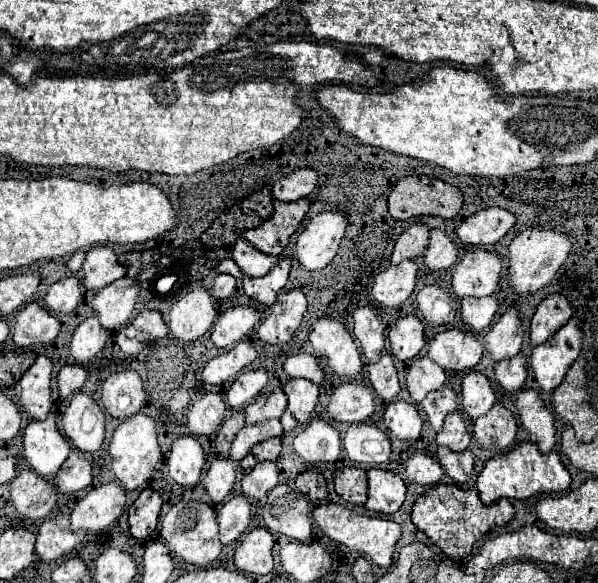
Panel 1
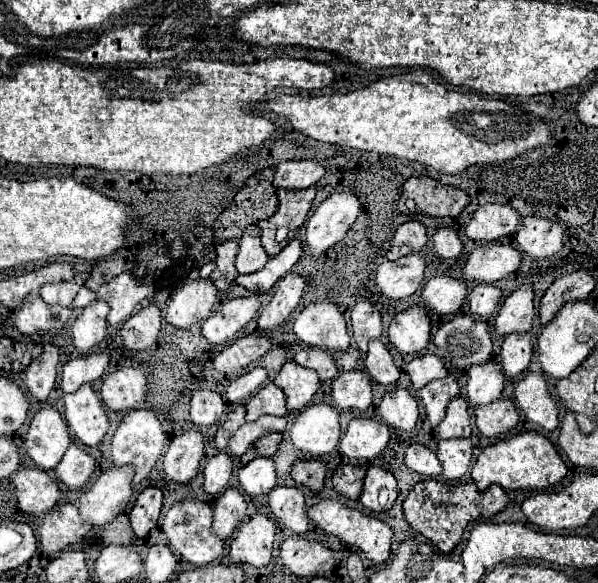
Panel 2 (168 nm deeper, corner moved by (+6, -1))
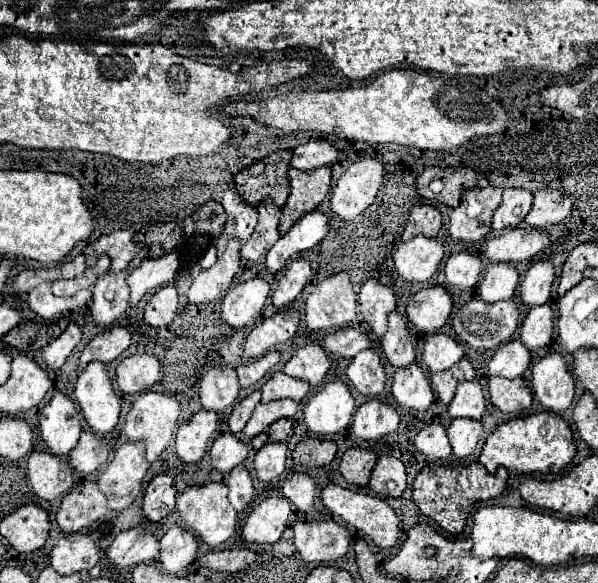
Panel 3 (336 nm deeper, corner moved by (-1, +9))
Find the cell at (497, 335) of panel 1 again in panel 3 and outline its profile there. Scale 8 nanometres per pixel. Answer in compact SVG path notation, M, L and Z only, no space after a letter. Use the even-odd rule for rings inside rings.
M535 262L521 280L521 304L527 308L547 304L551 298L555 270L551 262Z

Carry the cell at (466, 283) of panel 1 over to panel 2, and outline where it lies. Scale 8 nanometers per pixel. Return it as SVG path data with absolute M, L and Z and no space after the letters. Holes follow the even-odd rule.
M486 244L474 248L466 266L464 280L494 284L520 268L522 252L512 244Z

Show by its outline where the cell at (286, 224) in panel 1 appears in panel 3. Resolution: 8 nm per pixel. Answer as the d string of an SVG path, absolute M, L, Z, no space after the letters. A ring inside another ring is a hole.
M323 166L311 172L301 172L291 168L289 182L291 182L291 192L285 206L281 208L281 222L279 222L281 236L287 234L293 222L301 220L305 214L313 212L323 202L331 186L331 168Z

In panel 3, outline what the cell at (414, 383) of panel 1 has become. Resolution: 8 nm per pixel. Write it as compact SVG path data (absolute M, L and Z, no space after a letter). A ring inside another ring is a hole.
M433 334L425 340L423 348L423 364L431 374L443 372L457 364L463 358L463 346L457 344L451 336L447 334Z

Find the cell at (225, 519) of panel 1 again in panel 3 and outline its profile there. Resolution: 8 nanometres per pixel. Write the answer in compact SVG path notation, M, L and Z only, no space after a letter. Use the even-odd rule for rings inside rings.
M243 466L233 468L231 474L229 474L229 480L227 480L227 486L229 486L229 502L231 502L231 506L237 512L243 512L245 506L253 498L253 482L251 482L249 472Z

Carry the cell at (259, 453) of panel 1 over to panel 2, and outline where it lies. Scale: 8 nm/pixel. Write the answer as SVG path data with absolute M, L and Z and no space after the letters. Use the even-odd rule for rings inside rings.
M274 432L274 434L262 436L260 440L256 440L254 446L256 446L256 450L258 450L258 456L274 456L280 442L282 442L282 434Z

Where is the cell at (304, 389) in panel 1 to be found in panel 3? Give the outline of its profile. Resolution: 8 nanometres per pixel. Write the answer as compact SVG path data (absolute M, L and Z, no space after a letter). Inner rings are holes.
M307 344L295 352L295 356L285 364L283 372L297 380L305 380L311 388L315 388L325 380L329 366L329 356L319 348L319 344Z

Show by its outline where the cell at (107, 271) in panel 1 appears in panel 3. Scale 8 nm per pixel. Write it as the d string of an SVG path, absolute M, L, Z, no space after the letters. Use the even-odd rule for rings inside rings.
M119 230L119 232L113 232L109 236L99 238L93 244L93 248L99 254L107 254L111 258L109 272L123 270L137 256L137 252L139 252L137 244L133 242L133 234L129 230Z

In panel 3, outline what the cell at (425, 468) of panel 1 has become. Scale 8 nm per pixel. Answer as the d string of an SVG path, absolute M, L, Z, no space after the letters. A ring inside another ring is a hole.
M427 426L415 436L415 446L421 454L429 456L439 456L433 460L447 460L451 456L451 446L445 434L445 428L439 426Z

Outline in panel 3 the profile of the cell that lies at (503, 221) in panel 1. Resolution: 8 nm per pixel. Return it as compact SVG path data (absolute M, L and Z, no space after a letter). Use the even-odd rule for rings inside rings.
M507 188L503 192L503 200L501 200L499 208L493 212L491 228L503 230L503 228L517 226L519 222L523 222L523 218L531 210L531 202L533 202L533 194L529 190Z

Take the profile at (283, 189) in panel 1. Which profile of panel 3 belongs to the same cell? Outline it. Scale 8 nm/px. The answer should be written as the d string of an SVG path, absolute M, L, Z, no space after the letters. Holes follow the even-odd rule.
M307 142L301 144L293 150L293 158L291 158L291 166L301 170L301 172L309 172L327 164L333 164L337 160L337 150L329 144L329 142Z

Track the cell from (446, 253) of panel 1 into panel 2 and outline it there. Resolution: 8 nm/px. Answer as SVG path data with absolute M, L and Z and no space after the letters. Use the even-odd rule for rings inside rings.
M440 228L434 234L434 248L442 258L458 258L462 252L462 240L456 228Z

